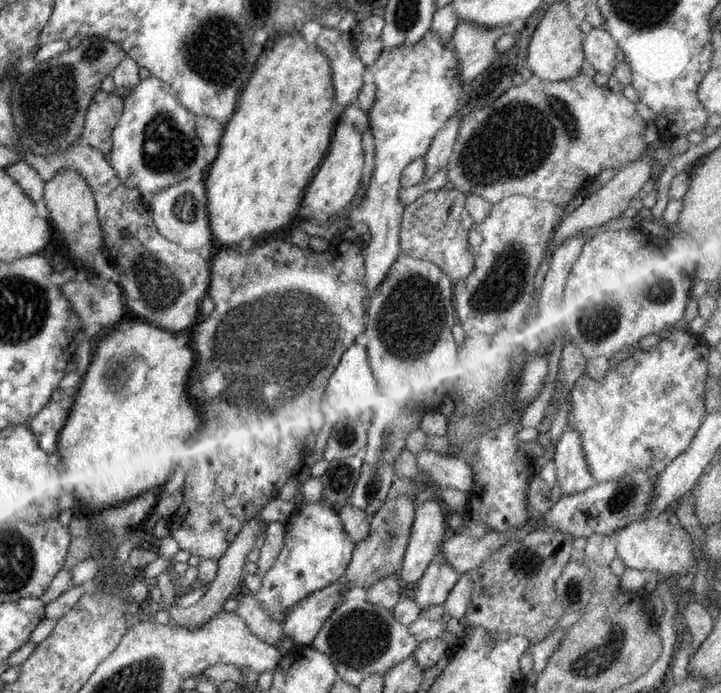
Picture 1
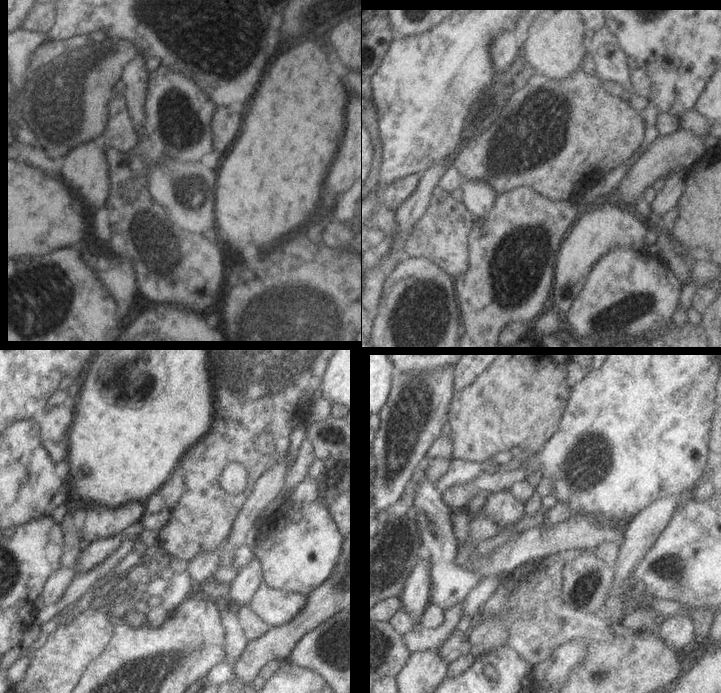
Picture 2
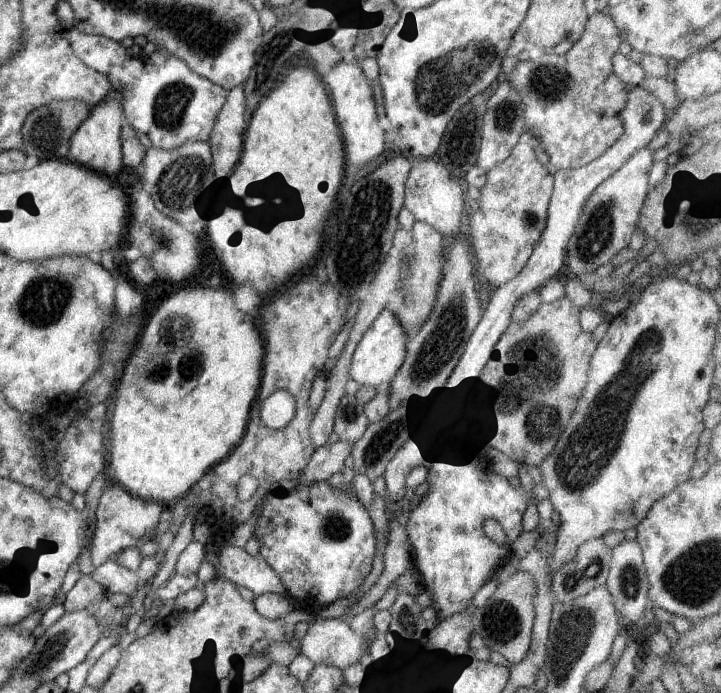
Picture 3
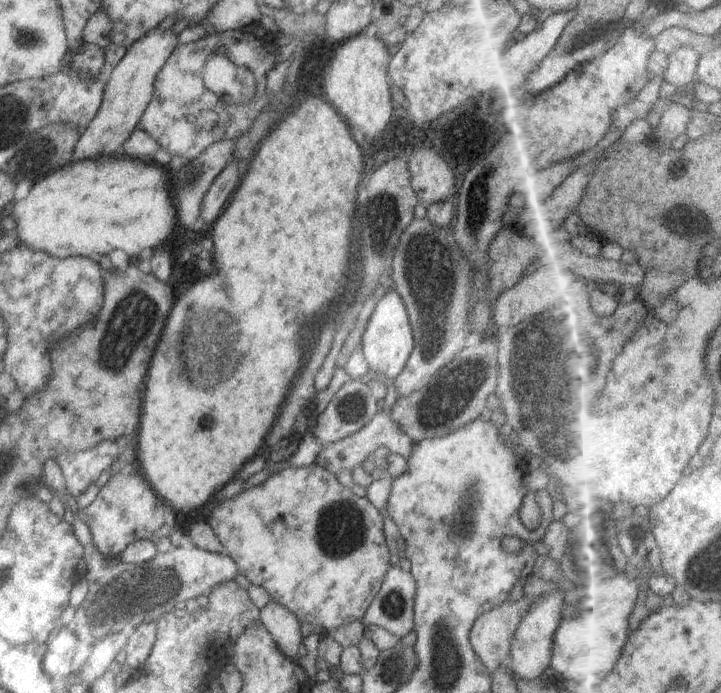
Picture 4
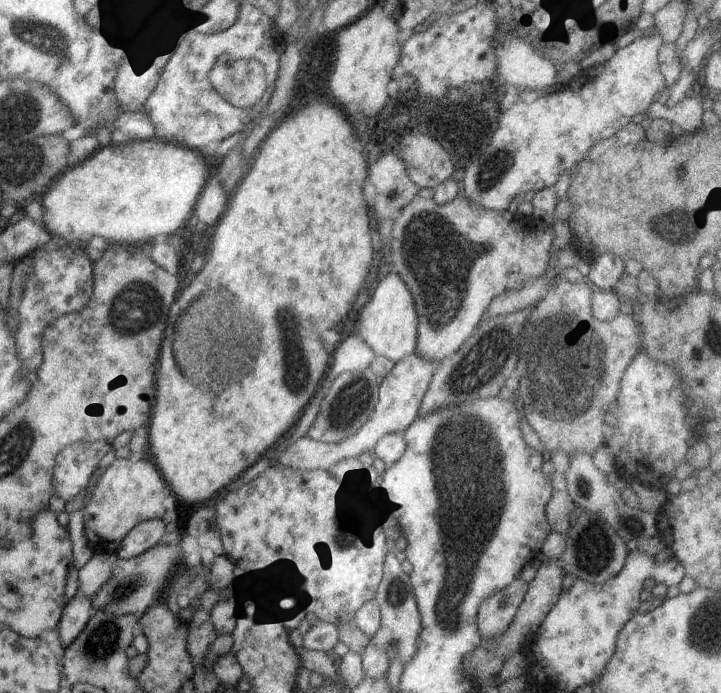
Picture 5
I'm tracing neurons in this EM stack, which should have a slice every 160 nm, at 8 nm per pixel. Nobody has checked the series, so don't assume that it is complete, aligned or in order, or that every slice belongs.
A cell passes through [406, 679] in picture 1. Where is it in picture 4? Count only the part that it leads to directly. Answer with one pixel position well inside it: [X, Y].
[492, 635]

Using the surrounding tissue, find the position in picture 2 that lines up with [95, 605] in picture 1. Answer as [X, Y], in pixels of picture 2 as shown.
[79, 610]

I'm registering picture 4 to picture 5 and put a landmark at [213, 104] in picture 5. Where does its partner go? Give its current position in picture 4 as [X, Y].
[214, 110]

